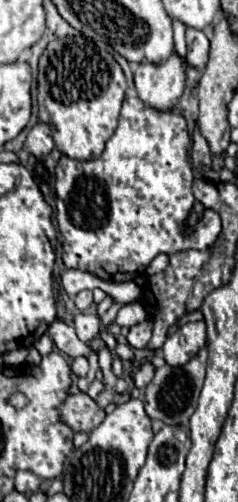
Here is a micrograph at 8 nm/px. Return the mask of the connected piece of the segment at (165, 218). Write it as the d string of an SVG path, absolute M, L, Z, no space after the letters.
M128 96L122 104L120 122L114 136L106 142L106 150L96 160L74 160L62 156L56 166L56 220L62 232L62 260L66 268L90 272L102 280L130 282L140 276L158 254L176 254L180 250L208 250L220 234L220 216L206 210L204 216L188 226L186 220L196 204L192 196L194 172L188 162L192 136L182 114L172 110L156 110L146 106L138 96Z

